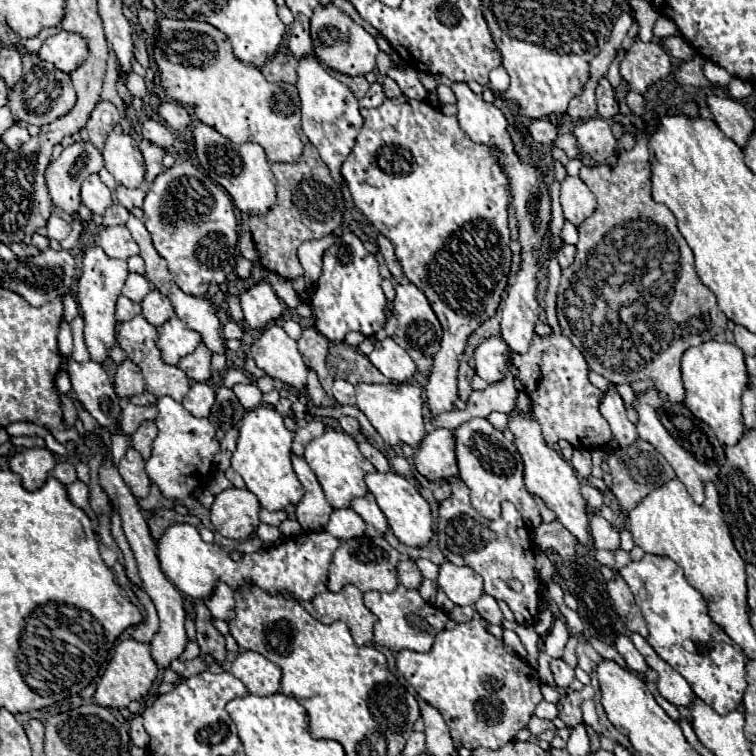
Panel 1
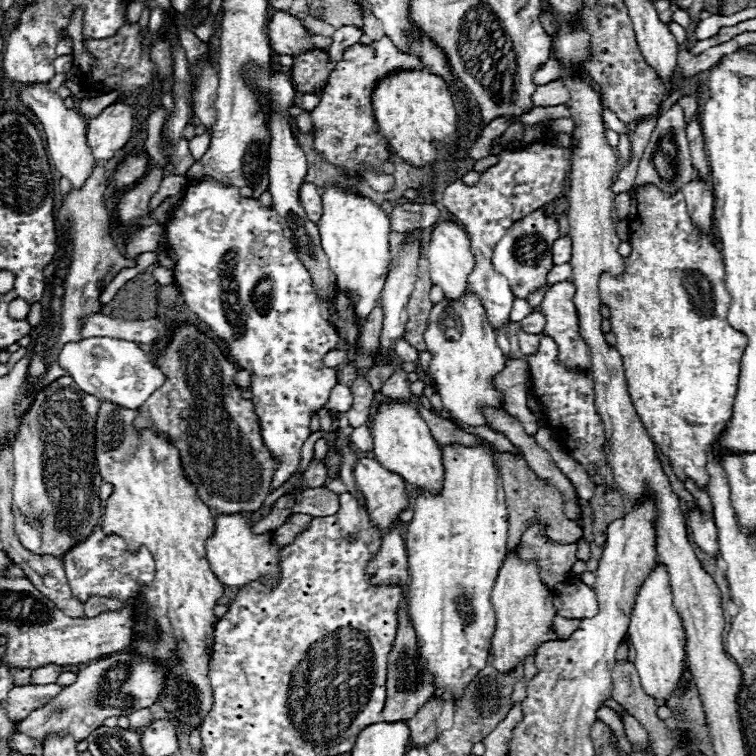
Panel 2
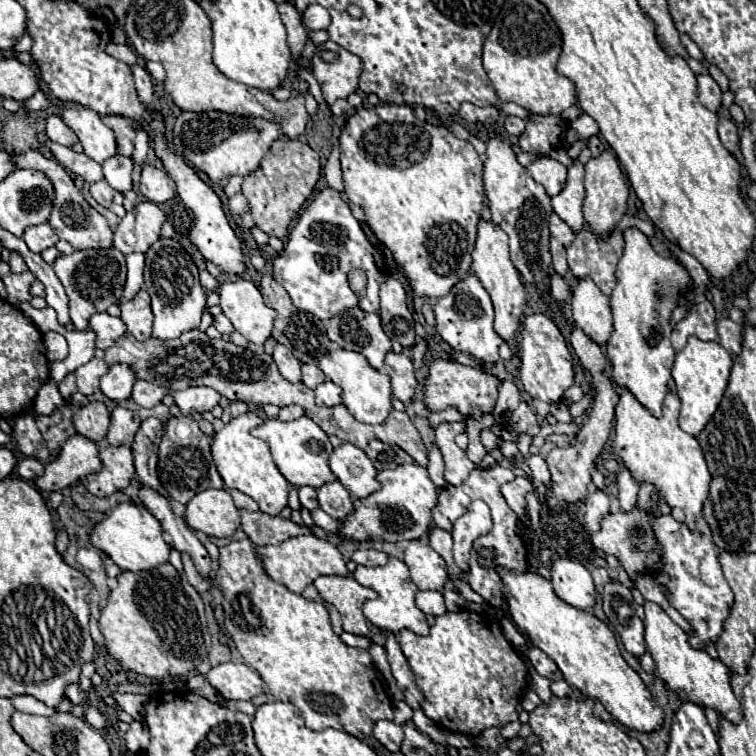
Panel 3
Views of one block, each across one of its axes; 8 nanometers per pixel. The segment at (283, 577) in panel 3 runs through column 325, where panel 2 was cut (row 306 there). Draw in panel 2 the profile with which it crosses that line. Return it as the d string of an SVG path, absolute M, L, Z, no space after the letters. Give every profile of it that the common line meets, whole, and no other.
M558 282L548 286L546 296L540 304L540 312L546 316L546 326L544 326L544 334L552 336L552 340L556 340L558 344L558 360L568 366L568 368L590 368L590 348L584 342L582 334L580 334L580 320L578 320L578 310L572 302L576 292L576 286L572 282Z

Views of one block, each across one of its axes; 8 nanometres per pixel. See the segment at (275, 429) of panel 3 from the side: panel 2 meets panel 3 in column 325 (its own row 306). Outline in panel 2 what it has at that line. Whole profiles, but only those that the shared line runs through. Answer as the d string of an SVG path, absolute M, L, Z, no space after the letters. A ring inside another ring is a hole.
M466 292L460 300L448 300L434 304L428 318L428 328L424 332L424 342L428 352L432 354L432 362L428 372L436 380L436 390L442 398L444 408L452 414L452 418L460 420L466 426L486 424L480 408L484 404L502 408L498 392L490 386L492 376L504 368L504 356L496 344L496 332L488 322L486 308L474 292ZM440 318L454 318L460 328L460 338L450 340L444 336Z

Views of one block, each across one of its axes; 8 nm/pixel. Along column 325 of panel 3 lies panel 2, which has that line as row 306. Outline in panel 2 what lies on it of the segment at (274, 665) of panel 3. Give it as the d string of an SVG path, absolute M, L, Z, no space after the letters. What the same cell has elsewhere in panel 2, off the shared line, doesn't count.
M654 184L632 186L628 194L632 200L628 216L628 244L632 246L632 252L624 258L624 272L620 276L606 272L600 276L600 300L610 310L616 350L622 356L628 394L636 416L654 444L662 448L660 452L670 460L676 476L682 482L692 478L704 490L708 484L706 446L714 442L732 416L740 358L748 338L734 330L726 320L732 298L726 290L722 254L688 216L684 196L680 192L660 192Z

